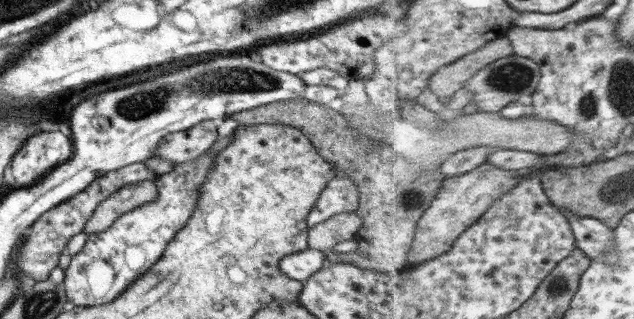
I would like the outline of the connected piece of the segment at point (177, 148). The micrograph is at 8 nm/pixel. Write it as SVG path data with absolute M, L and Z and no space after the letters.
M218 120L202 121L188 130L167 134L157 146L154 156L165 158L174 165L192 161L218 139L217 125Z

